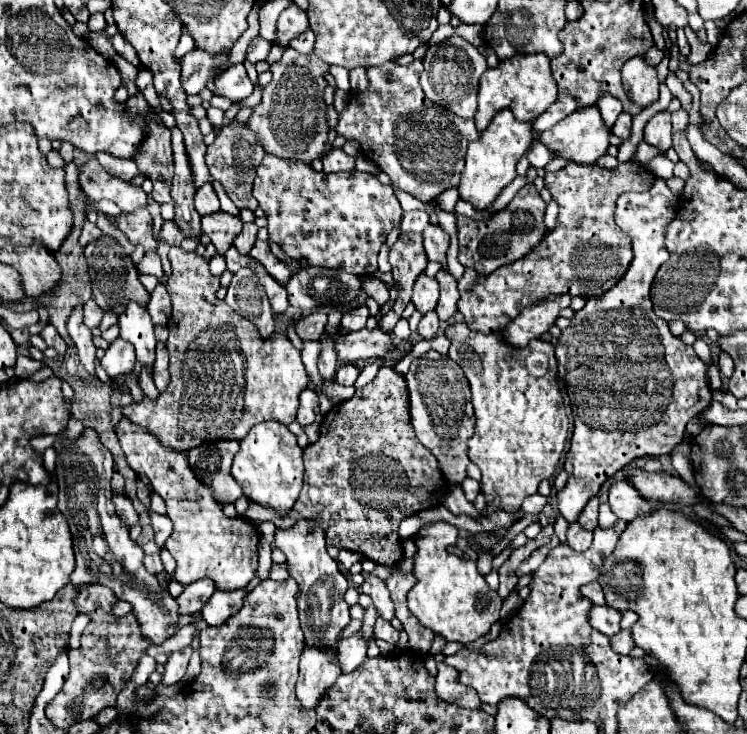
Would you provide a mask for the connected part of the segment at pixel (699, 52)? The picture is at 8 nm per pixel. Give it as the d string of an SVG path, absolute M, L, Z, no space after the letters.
M689 26L684 29L684 32L686 34L687 41L691 47L690 53L687 56L687 61L691 65L694 65L702 62L703 60L706 60L713 51L713 47L708 42L705 44L701 44L697 40L695 33L693 32L693 30L691 30Z

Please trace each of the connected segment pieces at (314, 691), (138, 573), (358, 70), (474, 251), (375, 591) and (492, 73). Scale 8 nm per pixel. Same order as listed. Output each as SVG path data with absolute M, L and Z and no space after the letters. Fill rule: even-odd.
M305 646L299 664L297 680L297 698L305 710L315 710L325 692L335 684L341 670L337 664L331 664L327 654Z
M85 428L77 440L65 438L63 442L53 444L57 452L55 476L59 482L59 504L57 510L67 518L71 534L77 566L71 572L69 580L75 588L85 588L89 584L101 584L113 590L119 600L125 600L133 606L133 614L141 626L141 634L151 644L159 646L167 638L175 636L175 626L179 624L177 602L169 592L163 592L157 578L149 574L143 566L143 550L131 540L129 528L121 522L115 512L115 504L111 502L111 476L113 476L113 456L99 442L97 432ZM99 544L99 550L93 548ZM121 566L123 576L115 576L113 568Z
M355 66L353 70L349 70L349 78L351 78L351 90L353 92L361 92L361 90L365 90L365 86L369 86L369 80L365 76L363 66Z
M525 184L515 194L515 198L509 202L509 206L505 210L501 210L493 218L485 220L483 232L481 232L481 222L475 222L471 218L455 214L457 228L459 228L459 232L457 232L457 236L459 236L459 262L465 268L471 268L477 274L487 276L487 274L495 272L497 268L523 258L541 242L541 238L545 234L543 214L545 214L545 202L541 200L541 196L533 184Z
M369 576L369 578L365 578L361 592L369 594L373 598L373 604L375 604L375 608L383 620L387 620L387 622L393 620L393 600L389 596L385 580L381 580L377 576Z
M515 54L507 60L501 60L497 68L487 68L481 76L479 84L479 110L475 114L475 126L479 132L483 132L491 118L503 110L509 108L517 120L531 122L539 114L543 114L557 98L557 84L551 74L549 58L545 54Z

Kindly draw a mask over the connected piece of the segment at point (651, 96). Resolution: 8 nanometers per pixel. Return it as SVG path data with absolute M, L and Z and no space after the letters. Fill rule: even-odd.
M631 58L623 64L623 86L631 102L641 108L659 100L657 72L645 62L645 58Z

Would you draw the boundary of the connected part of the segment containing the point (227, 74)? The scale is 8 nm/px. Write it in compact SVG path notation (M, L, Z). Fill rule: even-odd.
M235 64L229 70L225 70L215 80L215 90L213 90L213 94L231 98L233 102L251 96L251 92L253 92L253 84L251 84L251 80L249 80L243 64Z

